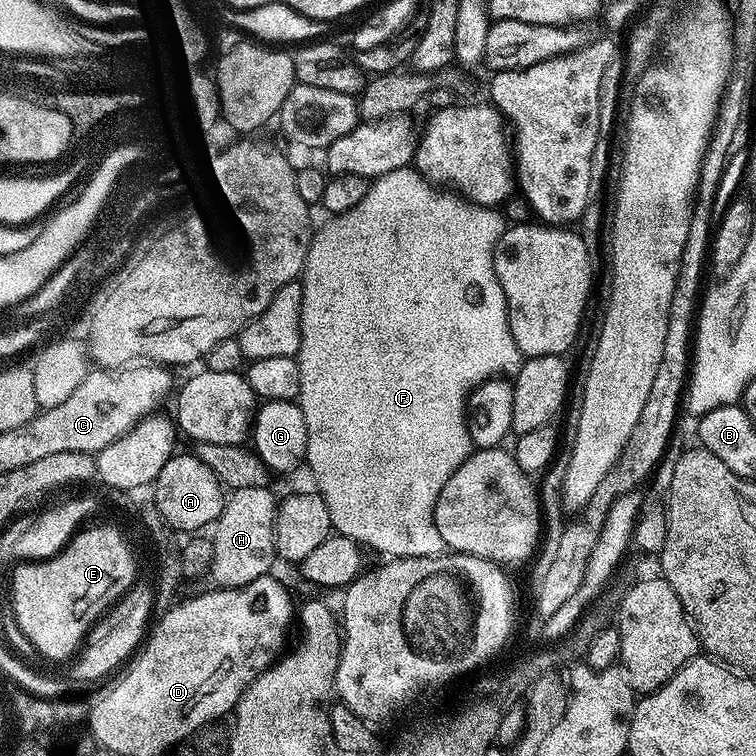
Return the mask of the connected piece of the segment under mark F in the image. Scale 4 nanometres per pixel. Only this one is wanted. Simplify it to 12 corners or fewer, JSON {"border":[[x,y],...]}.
{"border":[[415,167],[304,264],[306,468],[339,535],[445,555],[466,397],[522,353],[506,227]]}

